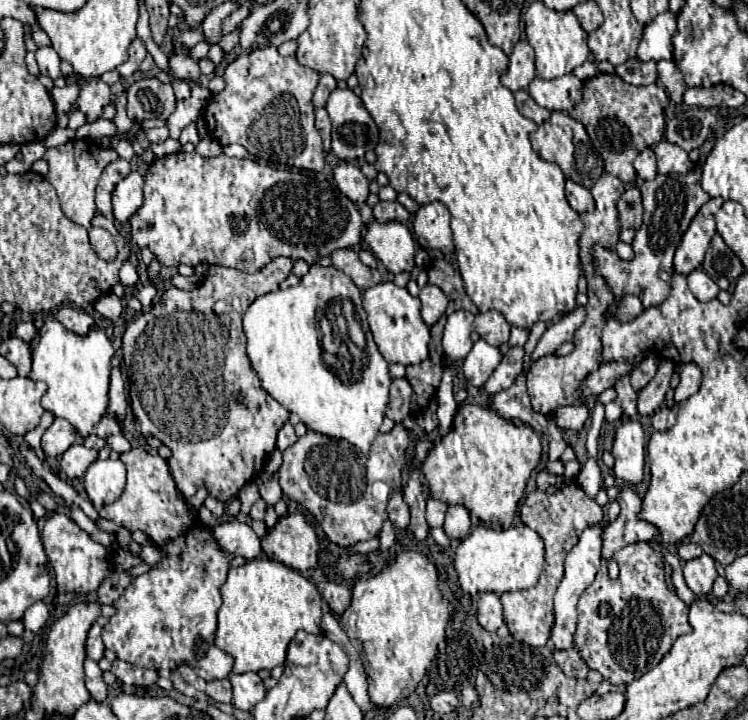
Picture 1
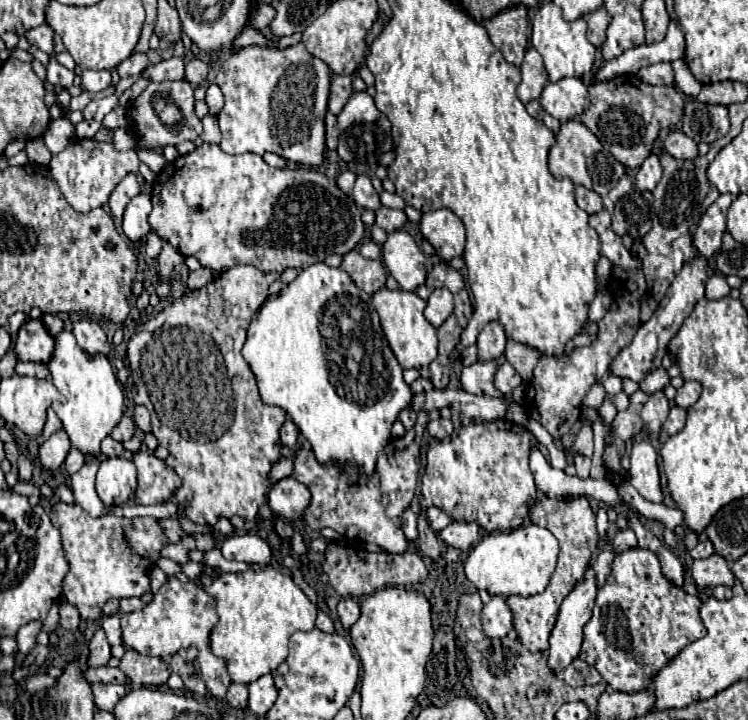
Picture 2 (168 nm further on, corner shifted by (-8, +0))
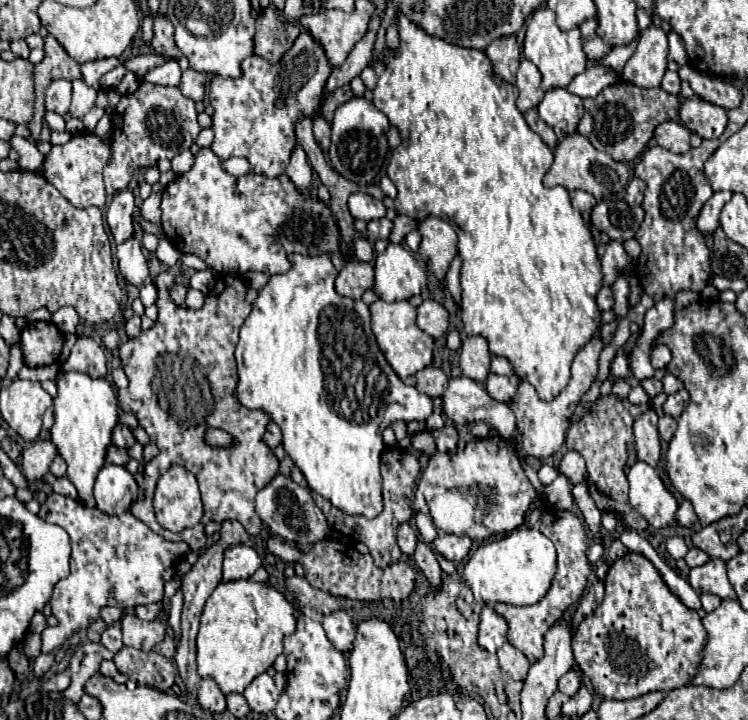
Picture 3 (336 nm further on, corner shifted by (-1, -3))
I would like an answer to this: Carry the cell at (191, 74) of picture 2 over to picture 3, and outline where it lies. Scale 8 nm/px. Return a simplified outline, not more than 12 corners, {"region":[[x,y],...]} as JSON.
{"region":[[188,68],[180,86],[184,96],[202,100],[206,76]]}

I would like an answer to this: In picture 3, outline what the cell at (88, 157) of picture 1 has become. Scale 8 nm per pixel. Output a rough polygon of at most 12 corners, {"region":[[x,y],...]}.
{"region":[[96,134],[52,146],[44,178],[76,208],[106,204],[110,148]]}

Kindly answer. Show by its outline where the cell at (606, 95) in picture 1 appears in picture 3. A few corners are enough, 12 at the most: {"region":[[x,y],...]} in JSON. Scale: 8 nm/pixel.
{"region":[[632,82],[586,98],[578,132],[626,164],[680,98]]}

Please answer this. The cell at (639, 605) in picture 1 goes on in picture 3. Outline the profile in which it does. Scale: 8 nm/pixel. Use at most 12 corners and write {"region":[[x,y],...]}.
{"region":[[642,554],[572,636],[604,698],[686,686],[706,630]]}

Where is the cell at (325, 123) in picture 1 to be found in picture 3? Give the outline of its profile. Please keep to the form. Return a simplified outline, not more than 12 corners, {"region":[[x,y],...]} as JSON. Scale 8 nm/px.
{"region":[[314,116],[314,138],[326,152],[330,146],[330,124]]}

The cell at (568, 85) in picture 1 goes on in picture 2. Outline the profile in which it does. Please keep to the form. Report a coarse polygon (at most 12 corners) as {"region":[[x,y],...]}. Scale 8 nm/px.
{"region":[[577,77],[547,83],[541,107],[561,123],[589,103]]}

